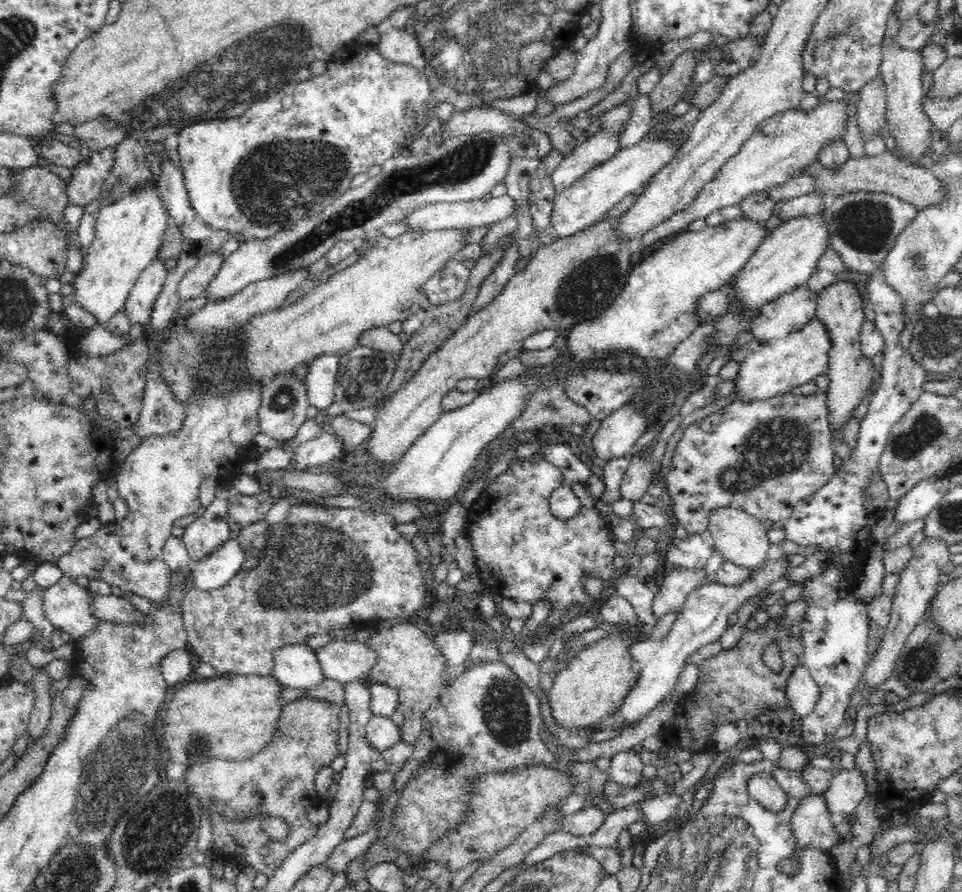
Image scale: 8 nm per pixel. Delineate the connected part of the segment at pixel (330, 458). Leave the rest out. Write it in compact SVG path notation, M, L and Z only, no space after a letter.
M321 434L296 448L292 453L291 469L307 471L319 466L328 469L344 450L345 444L336 434Z

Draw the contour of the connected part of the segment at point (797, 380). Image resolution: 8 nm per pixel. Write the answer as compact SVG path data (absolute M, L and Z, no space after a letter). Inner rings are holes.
M816 316L786 338L758 339L758 342L760 348L739 363L739 372L734 379L734 391L737 391L740 399L766 400L786 394L794 386L802 386L806 382L812 382L816 376L826 374L830 358L830 333Z

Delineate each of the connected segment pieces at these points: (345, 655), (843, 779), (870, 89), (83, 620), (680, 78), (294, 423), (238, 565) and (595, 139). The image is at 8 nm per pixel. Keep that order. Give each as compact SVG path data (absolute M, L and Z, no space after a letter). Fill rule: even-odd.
M332 641L315 650L318 662L321 664L324 676L338 680L344 684L362 678L368 678L369 670L376 664L376 653L369 647L367 641Z
M858 767L839 770L823 793L832 820L839 824L840 821L846 821L844 820L846 817L850 818L862 798L866 796L865 790L866 778Z
M882 75L868 82L859 94L861 102L858 104L856 118L860 136L866 142L878 135L878 128L885 122L887 91Z
M66 575L54 586L44 589L45 617L56 629L67 632L74 641L88 636L100 621L91 607L91 592Z
M687 49L678 55L668 72L662 75L656 87L650 92L652 111L658 113L658 118L665 110L670 110L686 97L686 89L693 84L692 80L699 63L696 59L696 51L696 49Z
M276 374L270 382L262 386L261 405L257 417L260 425L260 433L274 438L282 445L288 445L298 434L302 424L307 421L306 408L310 406L305 381L296 378L292 374Z
M228 539L224 544L210 552L204 560L192 564L189 585L196 590L208 591L222 588L238 574L243 572L244 548L238 539Z
M601 128L599 132L588 138L578 140L578 144L567 155L564 155L562 162L556 166L556 170L550 176L556 194L570 188L587 172L604 164L612 156L616 156L621 149L620 134L622 131L610 133Z

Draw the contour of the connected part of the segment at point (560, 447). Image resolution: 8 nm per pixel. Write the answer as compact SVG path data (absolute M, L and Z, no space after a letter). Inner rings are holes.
M550 444L538 452L545 460L552 462L562 470L563 478L567 484L580 482L586 484L594 472L584 464L575 452L564 444Z

